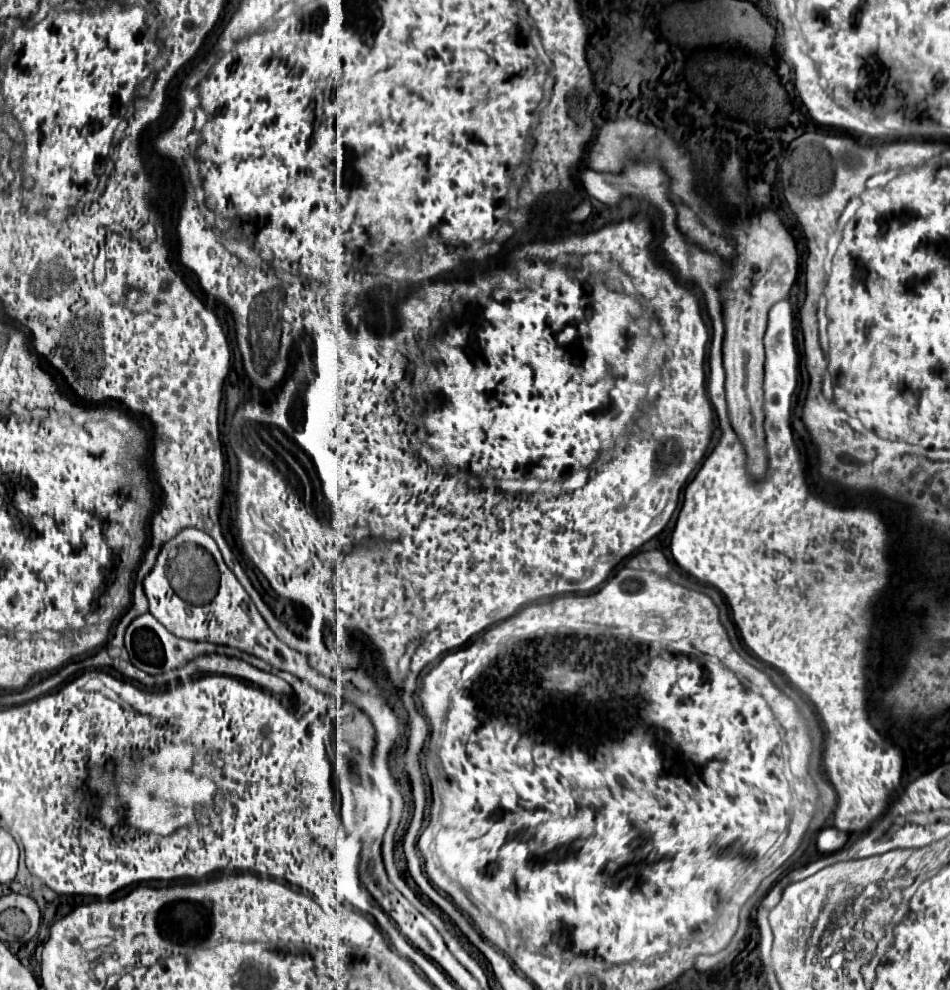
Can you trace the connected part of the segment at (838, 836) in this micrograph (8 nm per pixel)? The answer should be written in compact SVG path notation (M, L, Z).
M824 828L820 834L818 834L818 840L816 840L816 846L822 854L834 854L838 850L844 848L844 844L848 842L848 834L846 832L840 832L836 828Z

